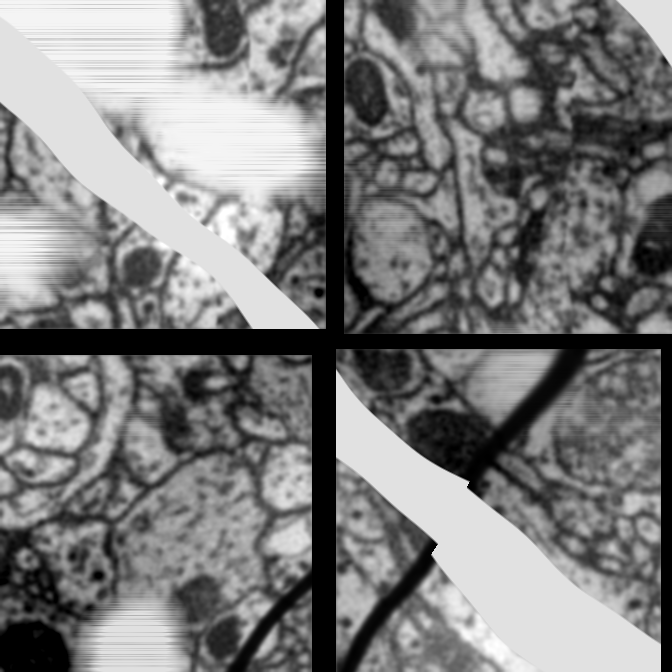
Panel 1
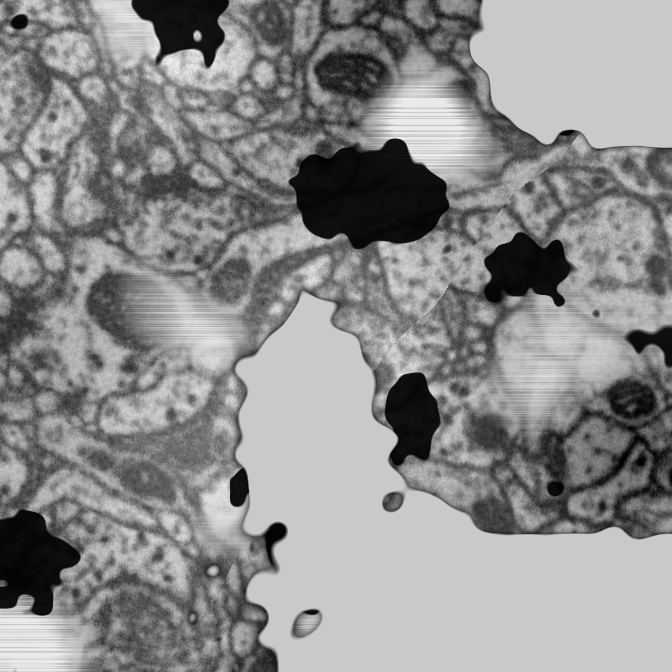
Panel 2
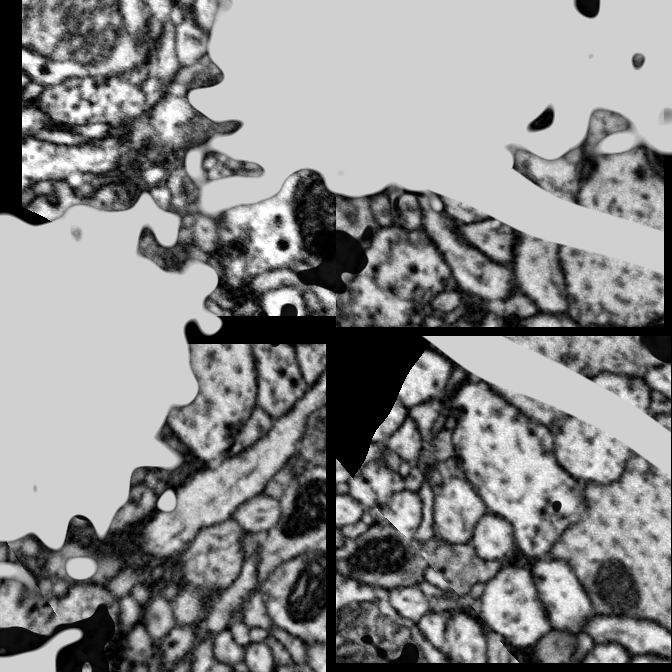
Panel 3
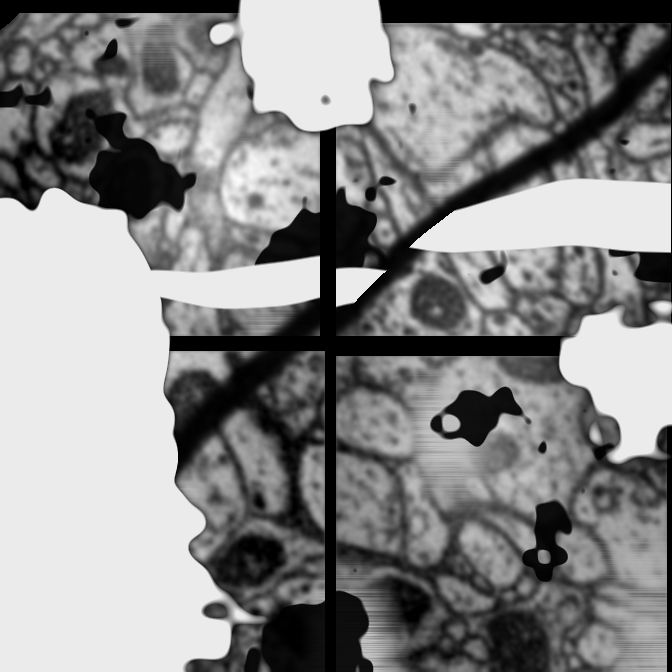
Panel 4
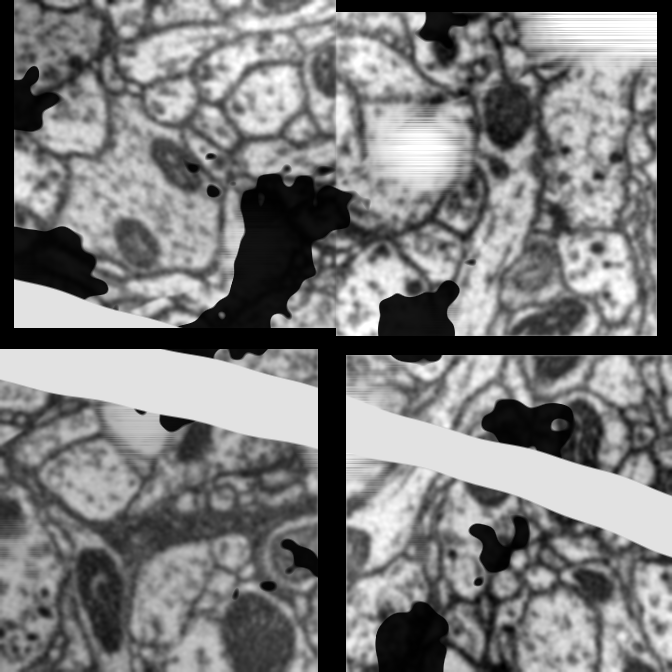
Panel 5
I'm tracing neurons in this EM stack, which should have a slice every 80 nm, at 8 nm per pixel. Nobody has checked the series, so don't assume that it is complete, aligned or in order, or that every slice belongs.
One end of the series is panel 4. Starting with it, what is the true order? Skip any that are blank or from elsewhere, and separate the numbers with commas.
4, 5, 2, 3, 1

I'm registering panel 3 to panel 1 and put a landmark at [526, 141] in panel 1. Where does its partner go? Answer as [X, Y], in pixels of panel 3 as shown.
[160, 566]

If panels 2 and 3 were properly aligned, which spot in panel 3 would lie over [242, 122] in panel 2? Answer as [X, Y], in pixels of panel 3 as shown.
[204, 647]

